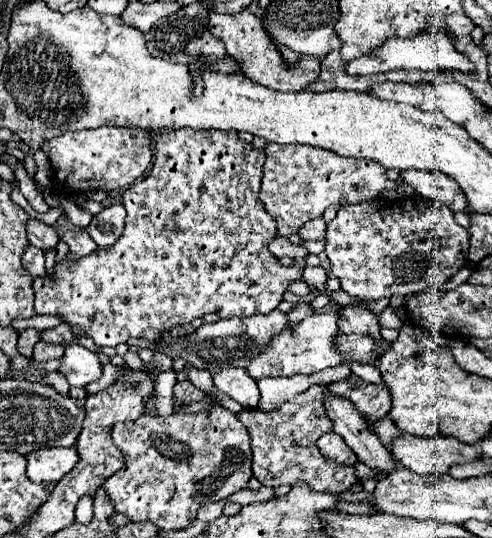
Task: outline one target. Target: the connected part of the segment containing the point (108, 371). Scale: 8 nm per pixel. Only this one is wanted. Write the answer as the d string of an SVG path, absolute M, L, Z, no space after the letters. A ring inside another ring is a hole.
M105 364L105 366L103 366L103 376L101 376L99 380L95 380L95 382L91 382L91 384L85 386L87 396L91 396L91 394L107 388L109 384L113 384L113 382L117 380L117 374L119 374L119 372L121 372L121 368L117 368L117 366L113 366L113 364Z

